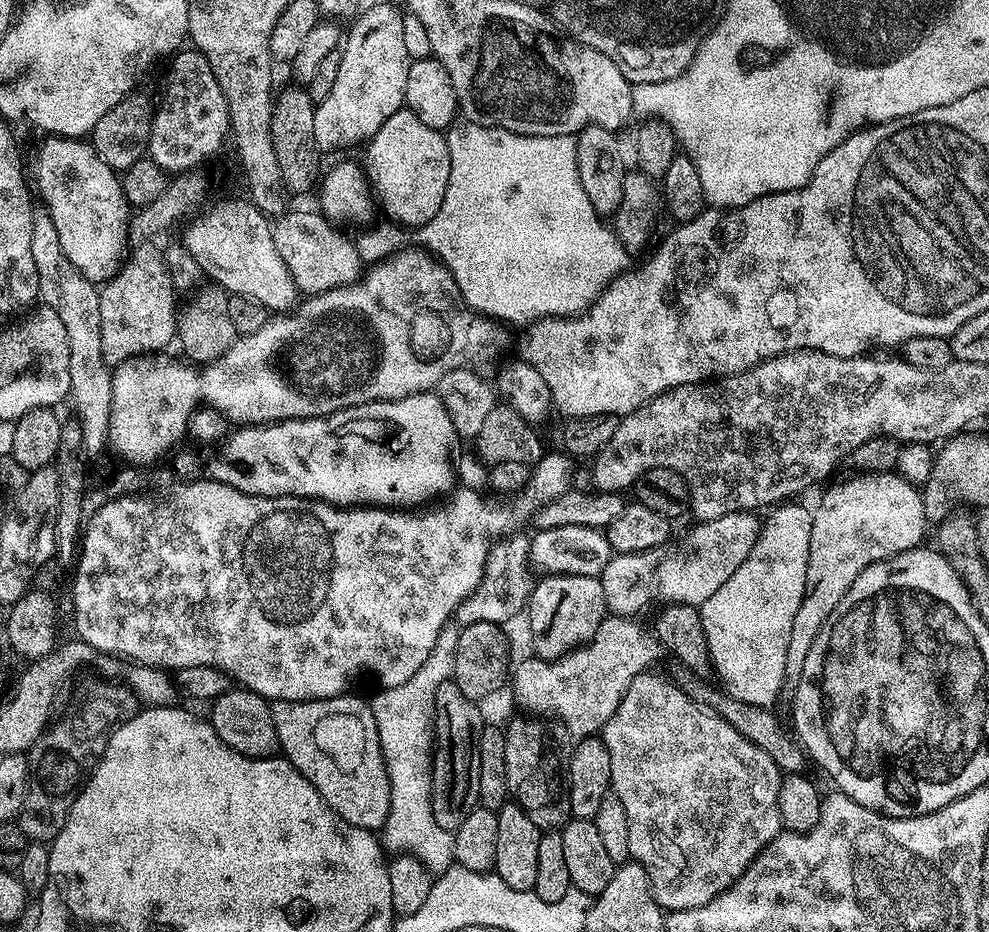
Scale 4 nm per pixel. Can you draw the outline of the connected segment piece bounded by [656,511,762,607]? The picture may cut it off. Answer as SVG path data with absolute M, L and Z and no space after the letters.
M734 511L718 519L694 524L694 528L680 544L673 556L664 556L656 571L656 587L665 601L700 607L730 578L738 566L749 557L760 536L761 519L757 513Z

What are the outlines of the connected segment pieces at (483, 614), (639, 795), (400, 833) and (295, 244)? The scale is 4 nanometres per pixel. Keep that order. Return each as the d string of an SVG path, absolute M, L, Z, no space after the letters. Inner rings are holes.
M509 535L506 539L493 545L488 552L488 561L484 567L484 577L479 586L458 606L454 617L457 625L473 624L474 622L490 622L505 625L506 620L512 620L523 613L532 597L534 583L533 565L530 563L532 546L529 537Z
M652 670L643 672L638 678L634 678L634 682L630 682L630 690L626 690L618 710L612 715L610 722L606 722L602 730L602 739L606 748L610 750L611 791L615 792L616 797L622 802L622 806L626 809L626 818L630 822L630 857L648 872L652 883L652 893L660 907L668 912L681 912L698 906L706 906L706 902L710 902L718 894L725 892L752 865L757 854L780 835L782 825L778 810L778 792L782 773L780 767L774 762L774 758L766 754L766 750L742 738L742 734L738 734L738 730L734 730L734 726L730 726L722 718L699 708L683 690L676 687L671 679L663 680L654 673L655 671Z
M449 622L442 634L438 634L438 642L434 642L430 658L422 662L418 674L414 674L410 682L402 682L402 686L379 689L375 693L377 696L371 697L370 700L390 778L390 814L382 829L383 847L392 854L411 854L419 857L433 874L453 867L456 859L454 835L438 826L432 809L432 720L436 717L434 694L438 694L438 686L442 686L442 682L452 679L454 654L458 650L459 637L460 628Z
M288 210L272 224L274 246L278 246L278 254L282 254L286 270L290 270L297 289L304 294L345 288L356 284L362 276L362 261L357 241L353 237L351 240L350 237L343 236L327 215L317 212Z

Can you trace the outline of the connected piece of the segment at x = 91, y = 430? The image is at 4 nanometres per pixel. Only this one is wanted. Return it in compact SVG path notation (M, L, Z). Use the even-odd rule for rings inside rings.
M47 208L33 211L30 230L30 255L34 257L34 270L38 270L39 299L58 314L66 329L70 345L69 373L71 390L69 399L78 417L76 423L82 430L83 453L88 457L100 455L110 444L109 426L112 418L113 384L111 365L102 357L101 304L97 285L89 282L66 258L58 229Z

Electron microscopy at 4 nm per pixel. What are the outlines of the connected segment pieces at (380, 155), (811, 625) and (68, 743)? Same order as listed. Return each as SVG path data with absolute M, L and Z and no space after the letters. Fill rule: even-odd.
M405 106L382 122L372 139L367 141L367 148L366 180L375 199L376 196L380 199L385 214L405 224L409 230L423 228L434 214L438 214L438 206L442 206L450 182L450 150L445 133L426 126L418 114Z
M864 470L856 475L860 476L840 480L833 488L826 489L820 505L812 512L806 590L802 598L802 606L798 606L798 614L794 616L794 627L790 630L790 646L786 648L786 677L792 682L799 680L802 666L806 662L806 654L810 654L810 646L814 646L814 638L818 638L818 630L822 630L826 618L834 614L834 606L842 602L850 586L854 586L854 578L858 578L862 570L877 564L879 560L889 560L891 556L921 547L925 543L924 531L930 528L930 522L924 513L924 497L917 485L906 482L903 476L895 471Z
M92 680L84 684L76 692L76 697L65 708L60 717L49 723L26 755L28 758L28 789L26 798L22 802L22 810L18 817L18 823L24 835L32 842L50 842L66 826L66 818L70 814L70 806L78 798L81 788L87 782L89 776L96 768L96 763L102 758L102 754L108 745L108 739L112 736L112 730L117 724L125 724L136 713L141 711L142 701L127 683L115 684L112 680Z

